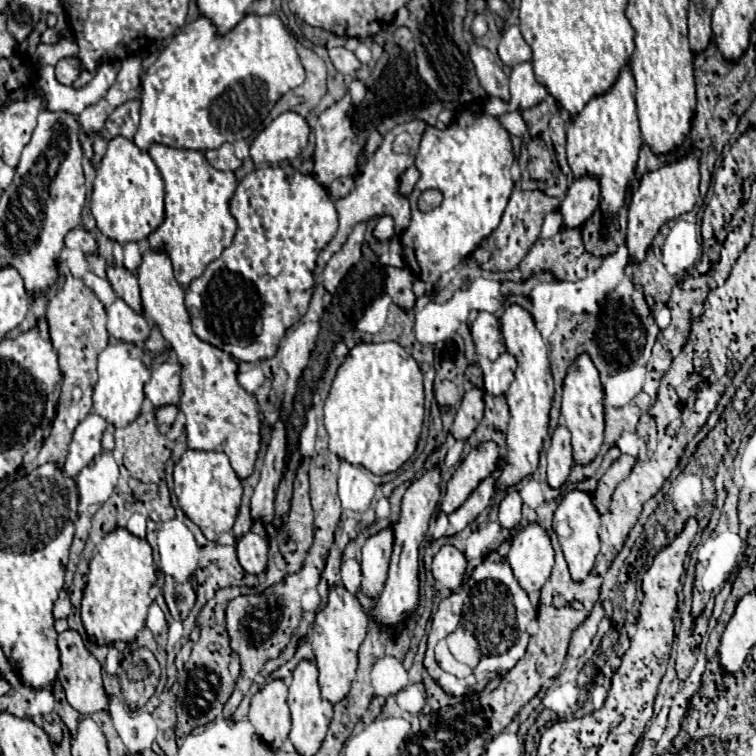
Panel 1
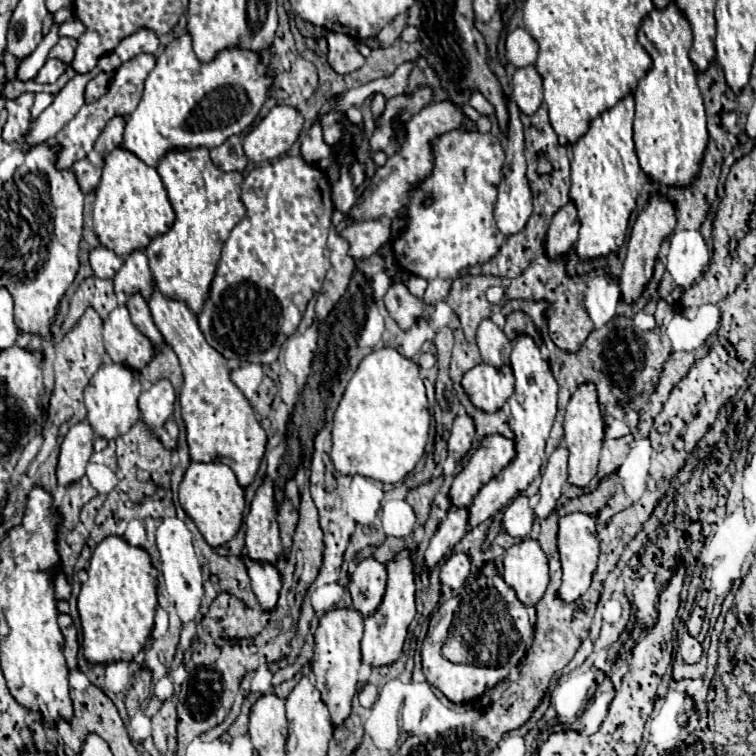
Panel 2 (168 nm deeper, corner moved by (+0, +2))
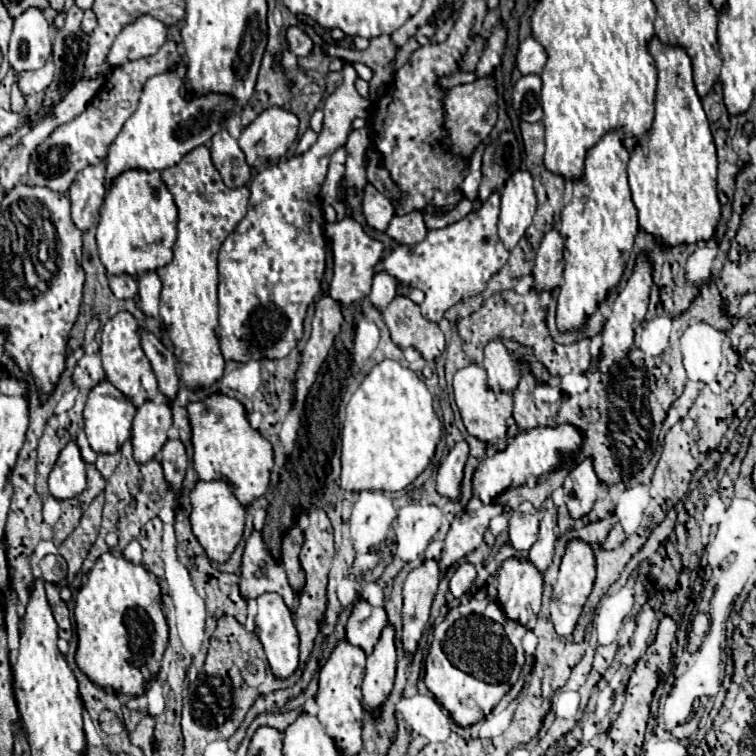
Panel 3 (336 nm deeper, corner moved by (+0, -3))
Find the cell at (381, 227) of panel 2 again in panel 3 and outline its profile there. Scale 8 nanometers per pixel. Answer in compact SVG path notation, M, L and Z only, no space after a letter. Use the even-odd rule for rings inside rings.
M344 218L342 222L330 224L330 228L324 228L324 234L330 236L332 252L334 252L334 278L330 282L330 296L344 310L352 302L356 302L356 300L370 294L374 266L382 256L382 242L370 238L364 232L364 228L352 218Z

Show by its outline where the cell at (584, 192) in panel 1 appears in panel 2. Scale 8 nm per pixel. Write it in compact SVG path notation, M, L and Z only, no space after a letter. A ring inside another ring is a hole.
M568 201L554 217L546 235L546 253L548 257L556 259L566 255L572 245L578 239L578 229L580 229L580 219L578 219L578 211L576 205L572 201Z

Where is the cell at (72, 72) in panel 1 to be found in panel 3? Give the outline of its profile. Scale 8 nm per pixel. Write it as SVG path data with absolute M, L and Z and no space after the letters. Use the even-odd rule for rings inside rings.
M46 64L40 70L32 70L32 72L20 72L18 74L18 88L24 96L34 94L34 92L42 92L48 88L48 84L52 82L54 76L54 64Z

